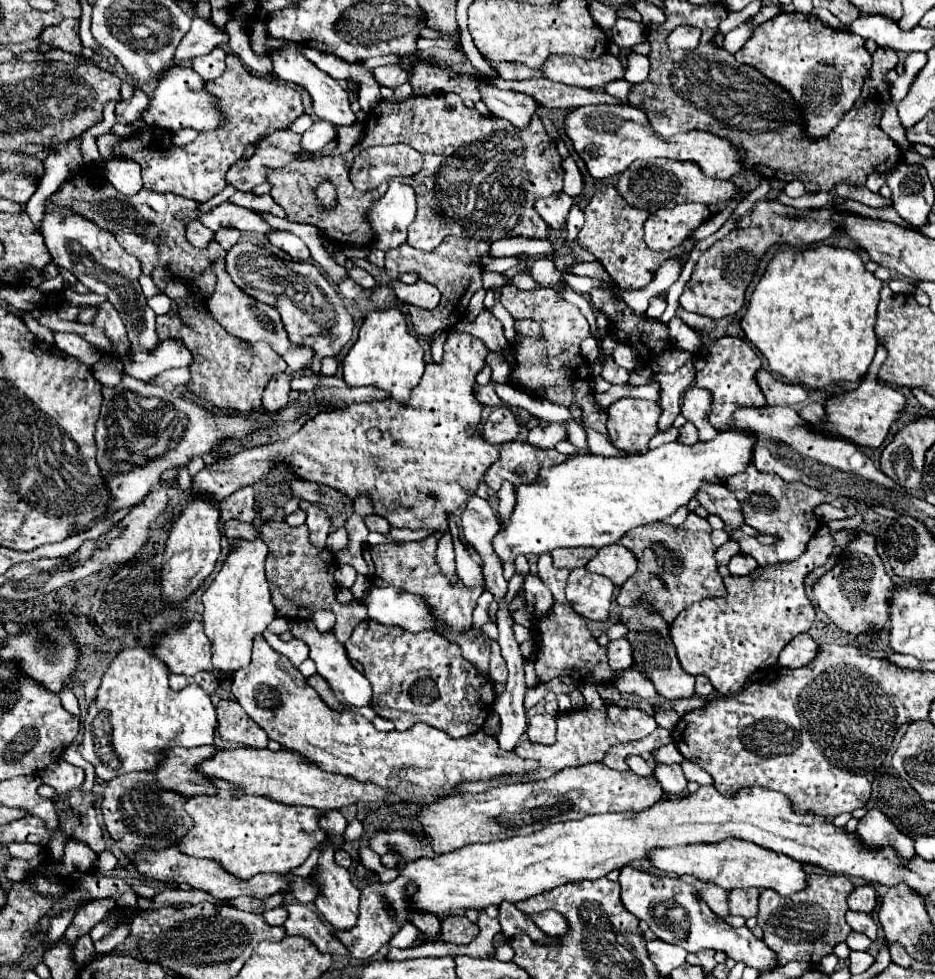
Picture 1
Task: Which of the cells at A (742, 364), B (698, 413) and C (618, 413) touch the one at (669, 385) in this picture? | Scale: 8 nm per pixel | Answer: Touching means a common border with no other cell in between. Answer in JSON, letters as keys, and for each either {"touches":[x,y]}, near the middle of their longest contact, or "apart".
{"A":{"touches":[696,371]},"B":{"touches":[682,397]},"C":{"touches":[659,416]}}

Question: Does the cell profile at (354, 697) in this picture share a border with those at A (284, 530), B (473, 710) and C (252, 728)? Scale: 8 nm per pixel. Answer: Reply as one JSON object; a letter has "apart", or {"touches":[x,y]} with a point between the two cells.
{"A":{"touches":[335,638]},"B":{"touches":[371,687]},"C":"apart"}

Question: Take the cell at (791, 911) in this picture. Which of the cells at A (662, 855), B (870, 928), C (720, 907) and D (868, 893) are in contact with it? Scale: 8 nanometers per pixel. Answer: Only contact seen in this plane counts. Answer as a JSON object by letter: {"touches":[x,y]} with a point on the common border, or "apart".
{"A":{"touches":[788,895]},"B":{"touches":[847,922]},"C":"apart","D":{"touches":[848,897]}}

